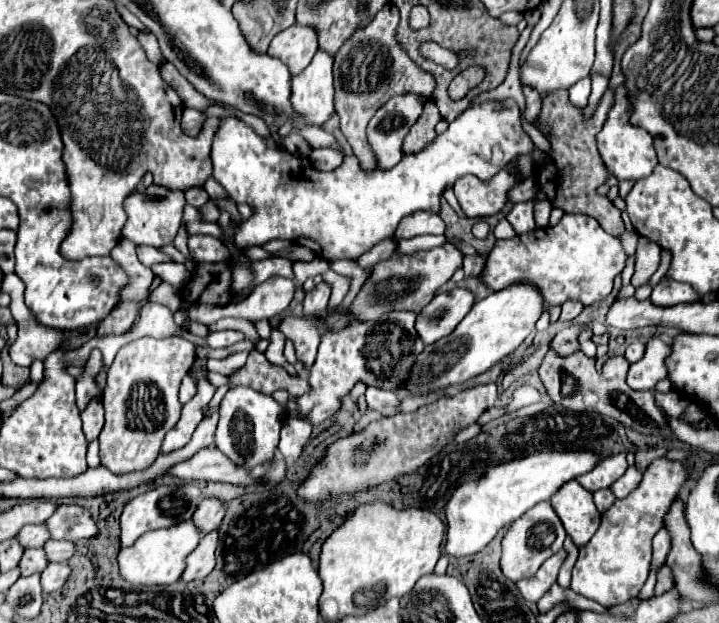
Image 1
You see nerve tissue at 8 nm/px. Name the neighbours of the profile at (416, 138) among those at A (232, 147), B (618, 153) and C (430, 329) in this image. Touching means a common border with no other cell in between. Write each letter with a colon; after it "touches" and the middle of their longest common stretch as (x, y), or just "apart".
A: touches (422, 148)
B: apart
C: apart

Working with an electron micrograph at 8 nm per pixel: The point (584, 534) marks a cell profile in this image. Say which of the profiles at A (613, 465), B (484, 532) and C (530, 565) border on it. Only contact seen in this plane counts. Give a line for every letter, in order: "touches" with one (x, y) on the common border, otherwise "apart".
A: touches (583, 487)
B: touches (561, 486)
C: touches (558, 517)

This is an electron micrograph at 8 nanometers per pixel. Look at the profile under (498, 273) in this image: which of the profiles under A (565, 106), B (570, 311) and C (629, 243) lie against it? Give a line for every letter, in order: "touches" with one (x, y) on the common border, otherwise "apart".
A: touches (596, 221)
B: touches (575, 300)
C: touches (622, 247)

